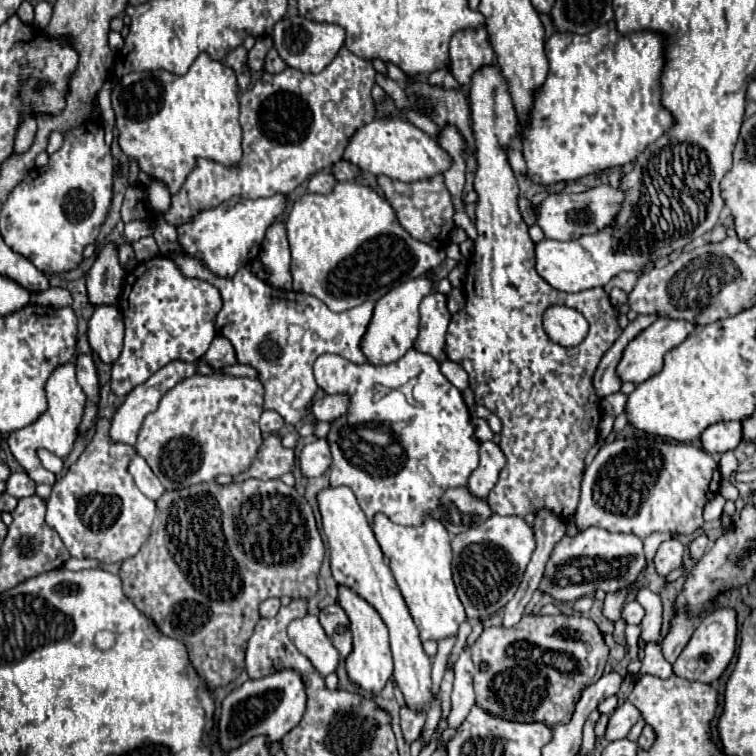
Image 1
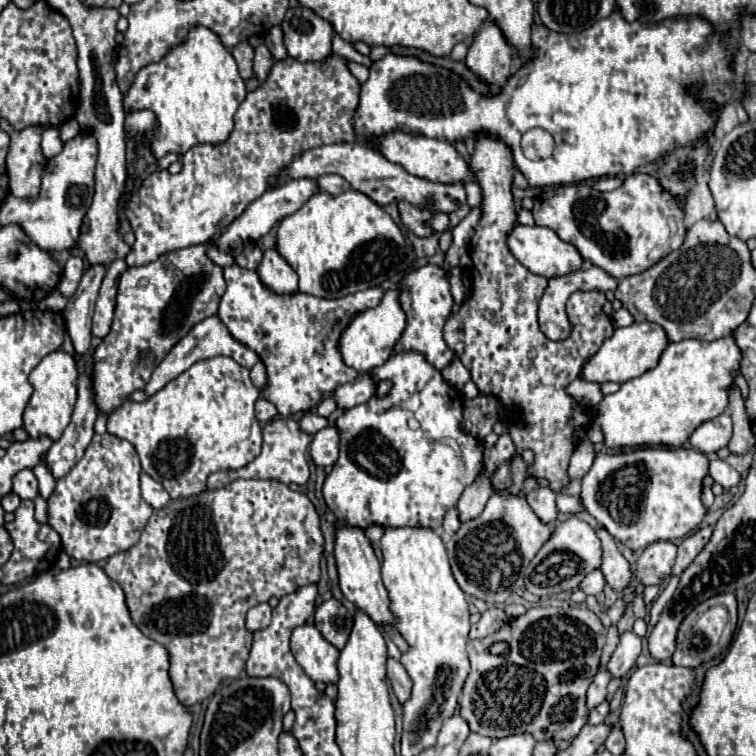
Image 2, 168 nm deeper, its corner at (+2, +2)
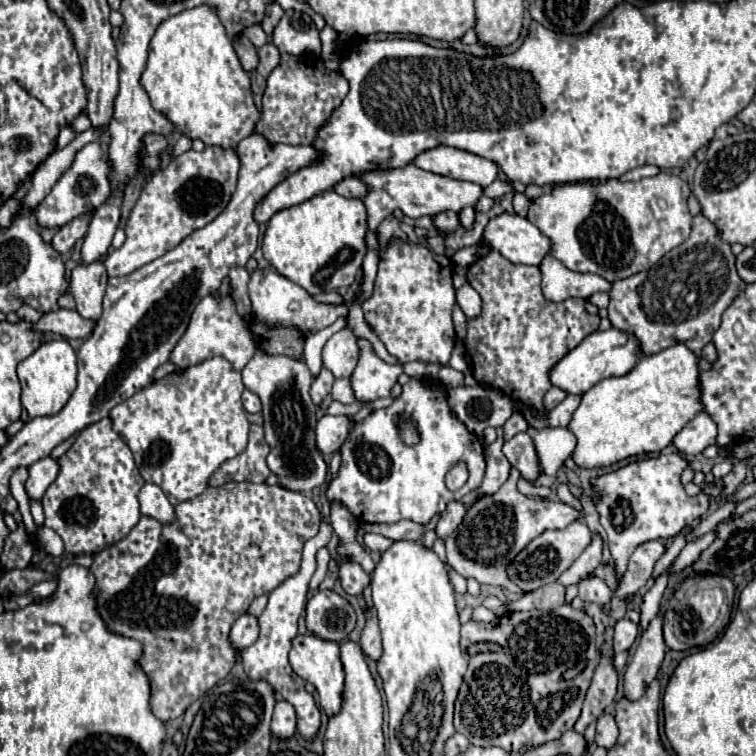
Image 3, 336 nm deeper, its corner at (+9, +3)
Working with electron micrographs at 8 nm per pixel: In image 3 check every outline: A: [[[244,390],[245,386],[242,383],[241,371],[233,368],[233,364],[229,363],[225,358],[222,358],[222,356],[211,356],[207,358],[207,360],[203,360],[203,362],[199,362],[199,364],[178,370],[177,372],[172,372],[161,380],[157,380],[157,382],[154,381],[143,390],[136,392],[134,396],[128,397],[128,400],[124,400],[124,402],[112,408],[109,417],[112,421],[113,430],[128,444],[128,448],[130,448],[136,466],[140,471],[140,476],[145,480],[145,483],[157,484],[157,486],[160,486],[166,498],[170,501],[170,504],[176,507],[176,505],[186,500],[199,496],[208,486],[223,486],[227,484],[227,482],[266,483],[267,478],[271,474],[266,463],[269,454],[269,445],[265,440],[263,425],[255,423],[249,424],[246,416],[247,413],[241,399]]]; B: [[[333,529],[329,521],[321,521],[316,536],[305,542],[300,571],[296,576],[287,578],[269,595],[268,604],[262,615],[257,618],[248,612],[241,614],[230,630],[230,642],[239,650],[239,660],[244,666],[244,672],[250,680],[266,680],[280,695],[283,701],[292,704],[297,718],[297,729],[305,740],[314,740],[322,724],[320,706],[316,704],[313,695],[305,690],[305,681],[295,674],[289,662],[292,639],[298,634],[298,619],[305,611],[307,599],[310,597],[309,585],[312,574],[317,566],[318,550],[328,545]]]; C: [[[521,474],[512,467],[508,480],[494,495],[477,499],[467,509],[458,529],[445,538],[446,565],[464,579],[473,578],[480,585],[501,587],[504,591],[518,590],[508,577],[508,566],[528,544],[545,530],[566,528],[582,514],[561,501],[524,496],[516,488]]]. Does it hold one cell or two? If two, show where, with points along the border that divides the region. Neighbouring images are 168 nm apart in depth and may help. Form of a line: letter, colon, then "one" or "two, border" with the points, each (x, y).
A: two, border (250, 424), (244, 449), (234, 457), (226, 459), (209, 476), (209, 485)
B: two, border (258, 618), (257, 624), (259, 629), (257, 637), (251, 644), (239, 651)
C: one

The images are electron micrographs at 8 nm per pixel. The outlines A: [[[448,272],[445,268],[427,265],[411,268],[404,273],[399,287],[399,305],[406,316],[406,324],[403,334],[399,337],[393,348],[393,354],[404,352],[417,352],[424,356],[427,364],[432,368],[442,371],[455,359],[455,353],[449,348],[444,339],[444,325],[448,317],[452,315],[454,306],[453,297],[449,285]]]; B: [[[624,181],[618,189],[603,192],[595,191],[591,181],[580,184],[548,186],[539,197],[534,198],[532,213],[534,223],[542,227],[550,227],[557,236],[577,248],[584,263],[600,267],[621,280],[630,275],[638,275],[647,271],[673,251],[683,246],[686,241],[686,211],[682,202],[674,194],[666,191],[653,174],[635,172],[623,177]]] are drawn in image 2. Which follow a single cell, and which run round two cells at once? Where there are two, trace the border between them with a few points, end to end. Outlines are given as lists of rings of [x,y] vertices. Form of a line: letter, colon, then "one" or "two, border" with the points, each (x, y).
A: one
B: one

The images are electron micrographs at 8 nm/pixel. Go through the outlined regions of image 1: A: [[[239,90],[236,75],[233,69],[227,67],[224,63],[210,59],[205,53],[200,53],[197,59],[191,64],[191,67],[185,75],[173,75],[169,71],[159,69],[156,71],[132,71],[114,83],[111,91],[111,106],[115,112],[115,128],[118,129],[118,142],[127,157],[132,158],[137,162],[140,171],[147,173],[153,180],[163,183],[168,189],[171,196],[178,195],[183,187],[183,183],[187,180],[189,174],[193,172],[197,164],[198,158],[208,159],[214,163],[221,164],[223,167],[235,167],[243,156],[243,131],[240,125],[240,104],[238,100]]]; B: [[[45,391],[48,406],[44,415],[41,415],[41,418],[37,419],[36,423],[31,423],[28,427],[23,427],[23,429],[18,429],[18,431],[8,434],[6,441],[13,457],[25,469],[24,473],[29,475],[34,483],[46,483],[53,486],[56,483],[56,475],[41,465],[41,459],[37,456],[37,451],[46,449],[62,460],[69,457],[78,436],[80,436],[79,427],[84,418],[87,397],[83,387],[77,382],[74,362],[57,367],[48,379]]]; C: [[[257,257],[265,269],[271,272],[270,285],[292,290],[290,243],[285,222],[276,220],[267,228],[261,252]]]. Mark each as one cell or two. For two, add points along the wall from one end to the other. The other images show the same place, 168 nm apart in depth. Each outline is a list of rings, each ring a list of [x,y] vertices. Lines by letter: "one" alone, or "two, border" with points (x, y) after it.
A: one
B: one
C: one

